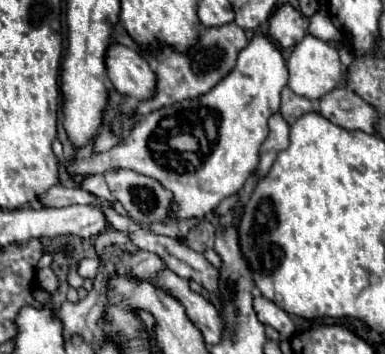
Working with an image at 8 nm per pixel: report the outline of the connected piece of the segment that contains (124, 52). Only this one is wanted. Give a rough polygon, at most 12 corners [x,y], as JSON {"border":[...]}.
{"border":[[111,45],[107,75],[121,95],[155,95],[155,71],[137,47]]}

